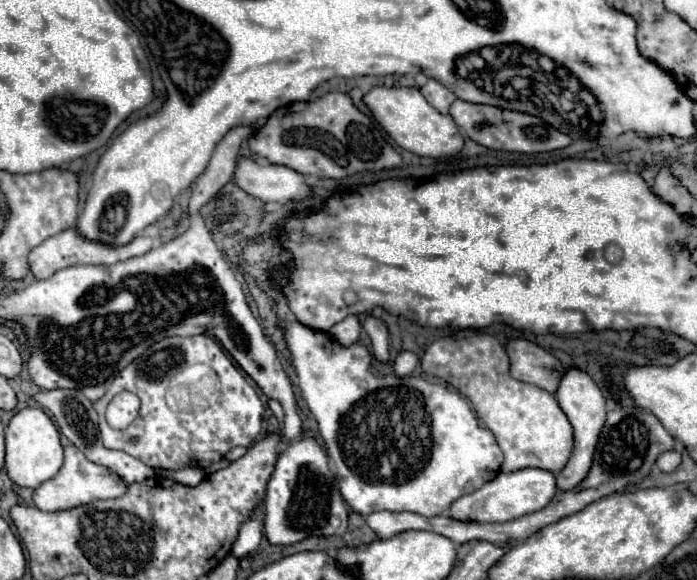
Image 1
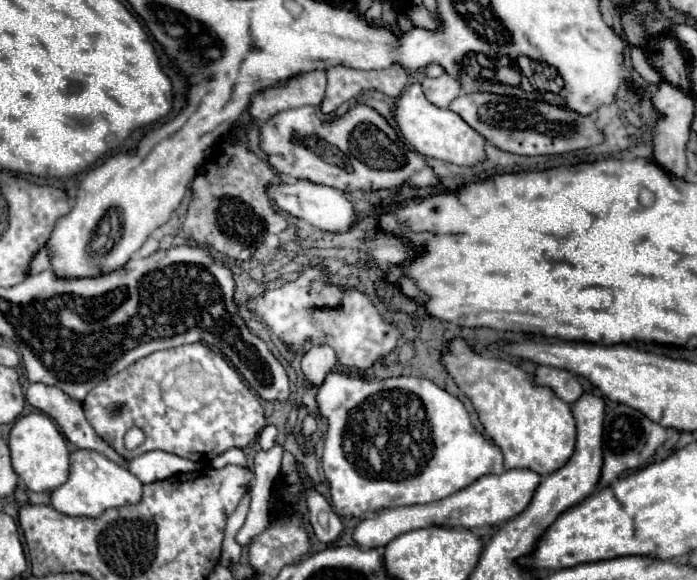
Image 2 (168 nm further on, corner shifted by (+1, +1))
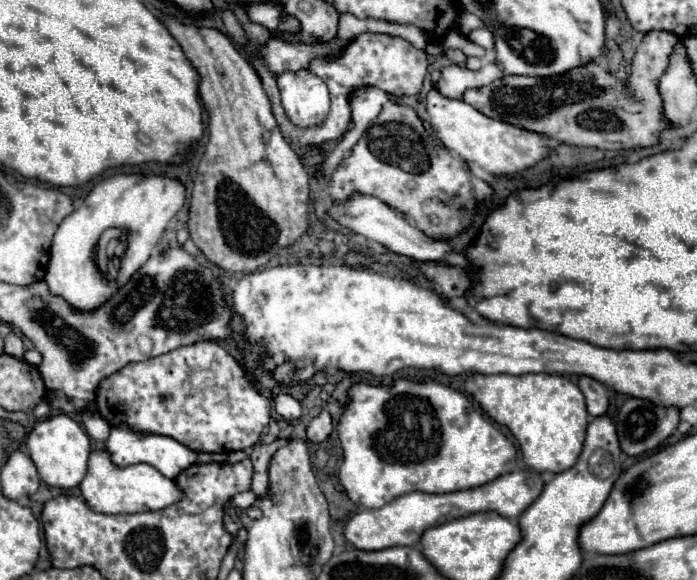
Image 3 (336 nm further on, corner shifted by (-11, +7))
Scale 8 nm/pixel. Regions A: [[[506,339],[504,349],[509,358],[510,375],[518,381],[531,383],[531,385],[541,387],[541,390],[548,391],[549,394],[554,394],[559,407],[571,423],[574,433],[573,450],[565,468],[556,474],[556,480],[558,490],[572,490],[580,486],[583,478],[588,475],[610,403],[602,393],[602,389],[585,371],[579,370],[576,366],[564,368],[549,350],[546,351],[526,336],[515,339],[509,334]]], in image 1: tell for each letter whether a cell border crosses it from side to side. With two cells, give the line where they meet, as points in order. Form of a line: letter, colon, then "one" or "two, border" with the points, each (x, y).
A: two, border (564, 368), (559, 384), (555, 389), (555, 394)

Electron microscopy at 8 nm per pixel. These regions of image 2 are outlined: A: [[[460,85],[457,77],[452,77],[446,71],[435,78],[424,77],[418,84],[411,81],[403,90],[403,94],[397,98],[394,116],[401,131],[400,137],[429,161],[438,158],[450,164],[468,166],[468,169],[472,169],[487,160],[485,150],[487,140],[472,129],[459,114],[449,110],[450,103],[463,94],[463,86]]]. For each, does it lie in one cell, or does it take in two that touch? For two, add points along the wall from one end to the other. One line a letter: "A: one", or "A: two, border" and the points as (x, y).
A: two, border (421, 81), (425, 97), (437, 107), (448, 109)

